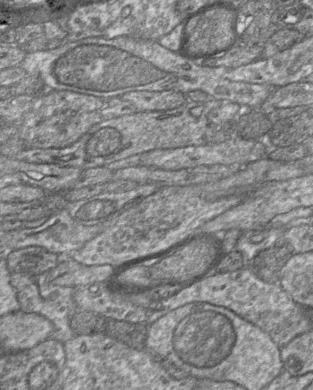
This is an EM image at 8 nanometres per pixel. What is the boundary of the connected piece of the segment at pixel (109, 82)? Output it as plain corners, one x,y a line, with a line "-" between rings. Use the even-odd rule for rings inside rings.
119,36
113,39
104,37
88,37
76,41
66,40
60,46
35,52
26,52
20,66
27,74
39,75
47,90
69,90
110,99
121,97
130,91
164,91
177,90
187,94
193,90
200,90
210,97
222,102
232,102
240,105
242,109
259,109
274,89
269,85
251,84
247,82
231,81
227,78
229,68
209,67
194,60
185,52
174,52
162,46
158,40

